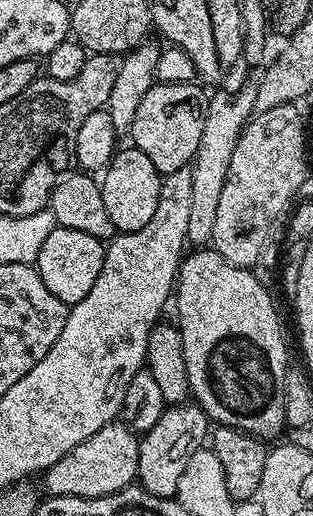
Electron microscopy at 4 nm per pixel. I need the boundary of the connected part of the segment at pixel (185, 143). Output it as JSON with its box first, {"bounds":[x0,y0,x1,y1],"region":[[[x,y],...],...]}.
{"bounds":[129,81,208,176],"region":[[[156,81],[145,93],[137,108],[137,117],[129,132],[130,142],[158,169],[160,176],[188,166],[201,145],[201,129],[205,129],[208,92],[198,87],[198,82],[161,83]]]}

